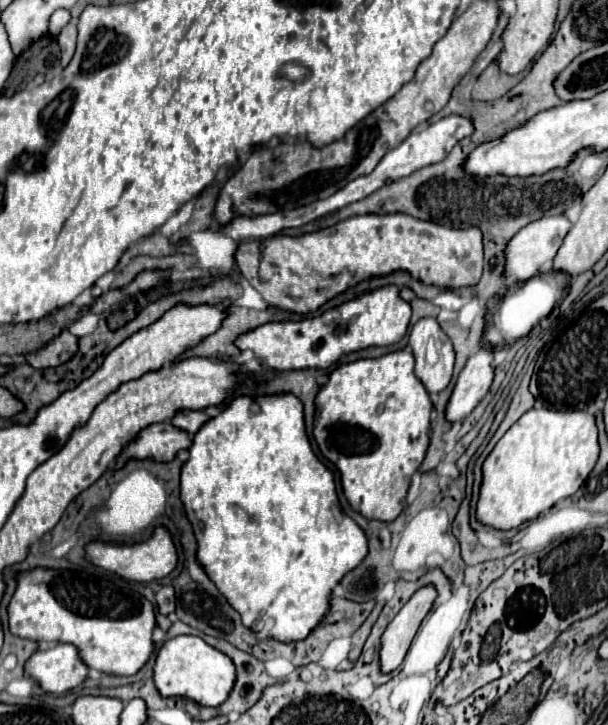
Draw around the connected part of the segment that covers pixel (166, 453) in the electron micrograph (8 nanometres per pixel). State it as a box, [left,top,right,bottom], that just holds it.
[114,422,192,468]

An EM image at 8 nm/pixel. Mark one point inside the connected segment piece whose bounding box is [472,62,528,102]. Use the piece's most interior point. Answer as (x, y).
(490, 85)

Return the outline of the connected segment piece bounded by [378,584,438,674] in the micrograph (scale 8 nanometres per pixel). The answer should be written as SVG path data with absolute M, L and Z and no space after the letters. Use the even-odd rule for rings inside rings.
M426 584L418 588L412 598L402 606L402 610L392 618L380 638L380 670L384 674L394 672L412 644L414 634L420 628L424 616L432 610L434 600L438 598L438 590L434 584Z

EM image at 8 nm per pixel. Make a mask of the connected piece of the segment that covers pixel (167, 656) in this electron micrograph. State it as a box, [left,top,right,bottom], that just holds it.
[154,636,236,706]

